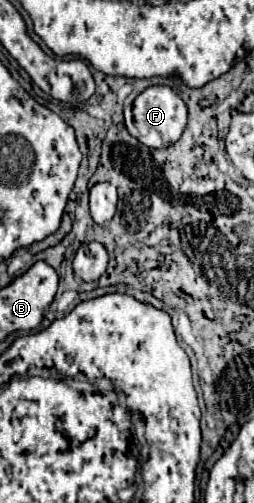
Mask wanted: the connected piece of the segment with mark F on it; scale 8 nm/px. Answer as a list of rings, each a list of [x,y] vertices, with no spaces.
[[[167,85],[147,87],[133,101],[133,117],[127,121],[127,129],[133,137],[137,137],[143,145],[151,149],[163,149],[173,145],[187,125],[187,107],[185,101]]]

